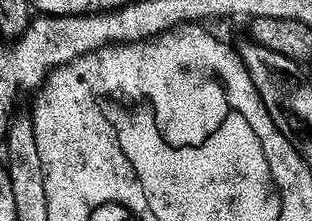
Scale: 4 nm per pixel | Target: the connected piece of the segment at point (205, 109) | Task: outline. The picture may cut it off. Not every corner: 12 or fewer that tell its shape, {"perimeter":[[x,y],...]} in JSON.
{"perimeter":[[199,24],[119,45],[127,98],[211,134],[236,51]]}

